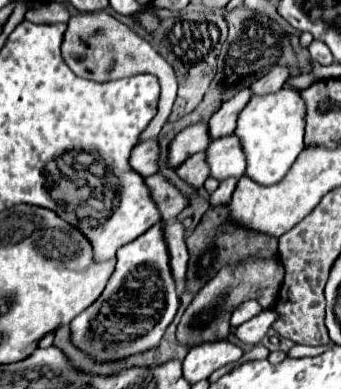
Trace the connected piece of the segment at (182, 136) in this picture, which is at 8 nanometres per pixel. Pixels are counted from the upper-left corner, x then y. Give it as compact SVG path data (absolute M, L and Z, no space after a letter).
M192 124L184 128L180 134L170 144L170 156L168 164L170 166L180 166L188 156L206 150L210 144L210 134L208 134L208 124Z

